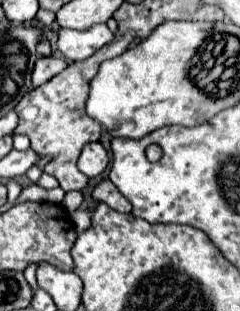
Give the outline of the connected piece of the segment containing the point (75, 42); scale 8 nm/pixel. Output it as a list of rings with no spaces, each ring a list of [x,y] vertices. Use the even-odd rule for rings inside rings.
[[[95,24],[85,32],[61,28],[57,46],[67,60],[75,62],[75,60],[87,60],[111,40],[113,40],[113,32],[107,28],[107,24]]]

